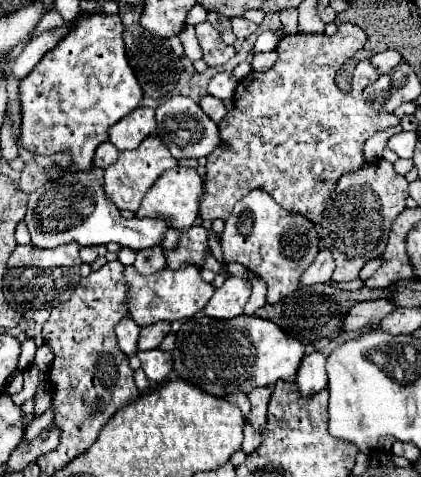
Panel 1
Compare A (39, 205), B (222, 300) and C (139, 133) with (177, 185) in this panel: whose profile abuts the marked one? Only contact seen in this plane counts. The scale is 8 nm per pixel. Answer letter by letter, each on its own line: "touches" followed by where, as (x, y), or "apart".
A: touches (156, 217)
B: apart
C: apart

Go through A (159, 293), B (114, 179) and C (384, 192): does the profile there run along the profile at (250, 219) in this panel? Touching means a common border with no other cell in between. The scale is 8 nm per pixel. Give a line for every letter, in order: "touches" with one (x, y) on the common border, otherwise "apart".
A: apart
B: apart
C: touches (318, 235)

